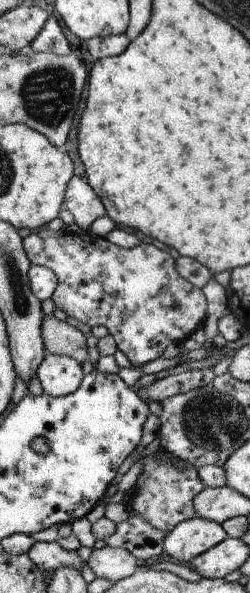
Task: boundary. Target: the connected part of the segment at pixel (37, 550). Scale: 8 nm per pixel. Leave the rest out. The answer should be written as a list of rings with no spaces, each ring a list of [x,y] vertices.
[[[35,542],[26,553],[29,559],[42,571],[57,567],[72,567],[80,571],[80,558],[75,551],[67,552],[56,542]]]

